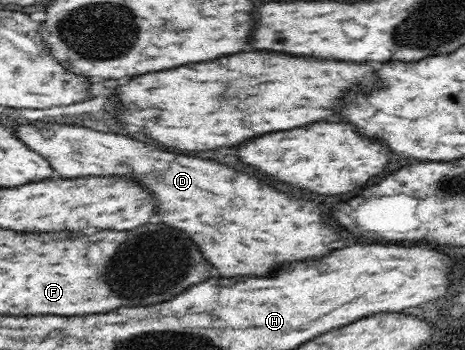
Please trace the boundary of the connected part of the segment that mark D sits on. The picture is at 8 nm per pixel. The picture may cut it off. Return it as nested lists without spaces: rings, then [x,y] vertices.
[[[38,122],[18,126],[16,134],[64,178],[136,178],[158,200],[158,214],[164,216],[164,222],[184,230],[224,278],[242,274],[266,276],[286,262],[316,260],[330,254],[330,244],[340,240],[336,228],[324,220],[320,206],[312,200],[294,198],[268,186],[258,176],[248,176],[220,162],[150,150],[134,138],[102,134],[84,126]]]

